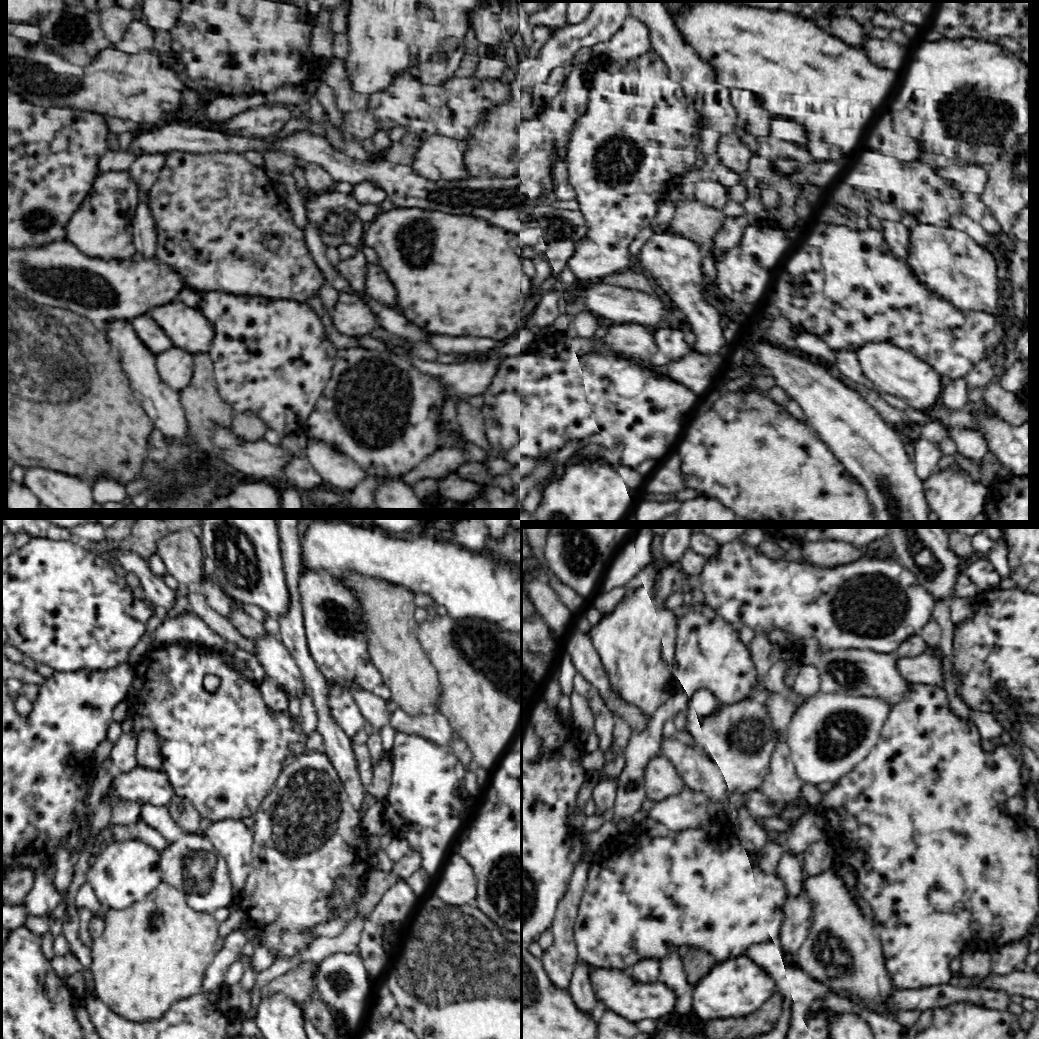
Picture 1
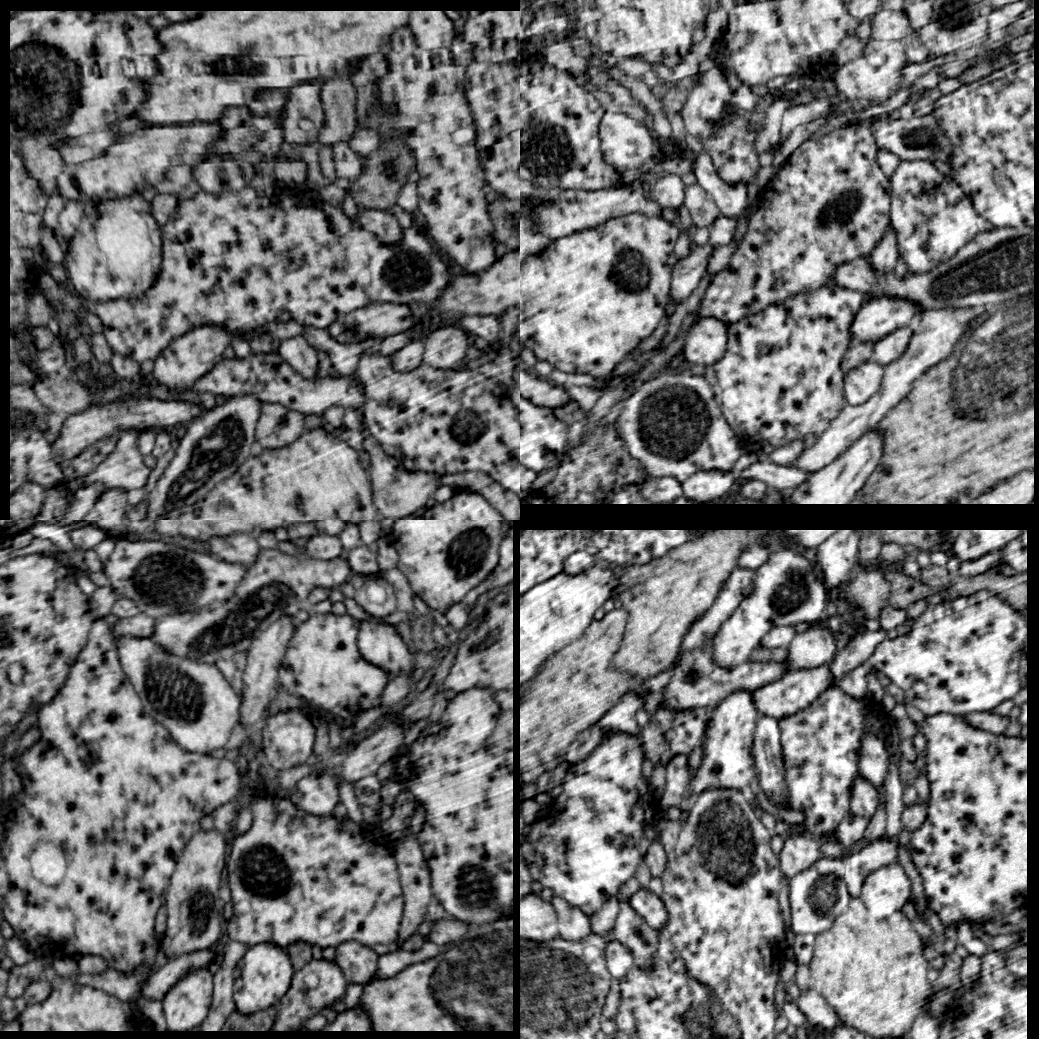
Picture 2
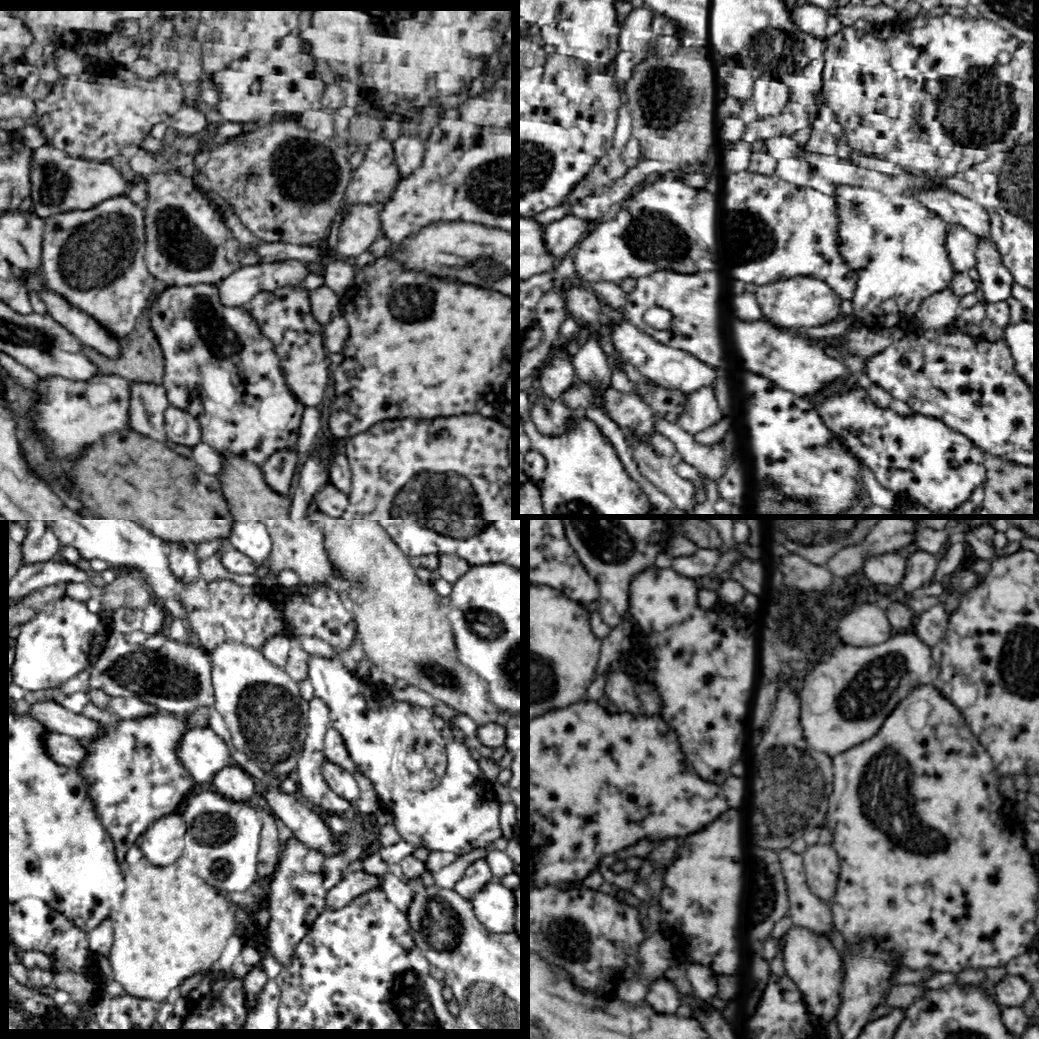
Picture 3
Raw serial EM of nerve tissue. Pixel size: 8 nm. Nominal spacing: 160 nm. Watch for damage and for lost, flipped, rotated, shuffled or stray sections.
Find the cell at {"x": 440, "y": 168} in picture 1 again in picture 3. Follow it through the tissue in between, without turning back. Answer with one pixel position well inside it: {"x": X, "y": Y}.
{"x": 407, "y": 152}

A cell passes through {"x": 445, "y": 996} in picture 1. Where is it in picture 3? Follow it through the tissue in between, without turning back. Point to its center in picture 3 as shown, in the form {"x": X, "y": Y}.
{"x": 510, "y": 995}

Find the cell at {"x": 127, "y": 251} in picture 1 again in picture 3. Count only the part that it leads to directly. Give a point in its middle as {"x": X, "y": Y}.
{"x": 94, "y": 258}

